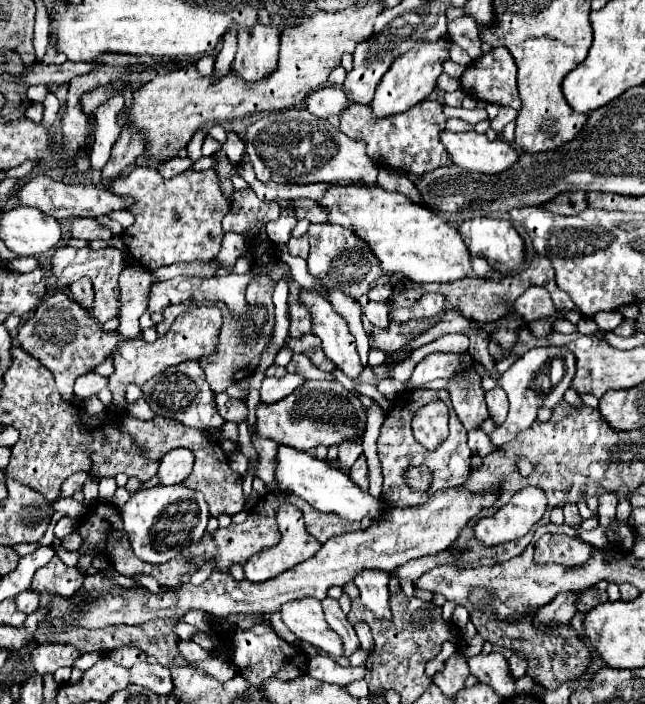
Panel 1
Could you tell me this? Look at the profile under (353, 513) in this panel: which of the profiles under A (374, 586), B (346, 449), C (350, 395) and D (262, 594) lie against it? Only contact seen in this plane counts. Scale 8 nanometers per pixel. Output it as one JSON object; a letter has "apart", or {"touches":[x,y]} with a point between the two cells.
{"A":"apart","B":{"touches":[342,471]},"C":{"touches":[295,448]},"D":{"touches":[381,516]}}

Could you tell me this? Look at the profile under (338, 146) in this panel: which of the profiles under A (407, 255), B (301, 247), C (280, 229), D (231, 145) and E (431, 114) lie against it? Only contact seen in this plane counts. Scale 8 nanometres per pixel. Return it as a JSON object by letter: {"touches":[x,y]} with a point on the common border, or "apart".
{"A":{"touches":[349,182]},"B":"apart","C":"apart","D":{"touches":[245,149]},"E":{"touches":[360,140]}}

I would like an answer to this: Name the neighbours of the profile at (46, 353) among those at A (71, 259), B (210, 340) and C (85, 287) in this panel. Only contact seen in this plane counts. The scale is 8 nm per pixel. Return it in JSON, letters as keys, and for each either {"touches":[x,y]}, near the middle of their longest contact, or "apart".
{"A":{"touches":[94,317]},"B":{"touches":[116,348]},"C":{"touches":[76,301]}}

